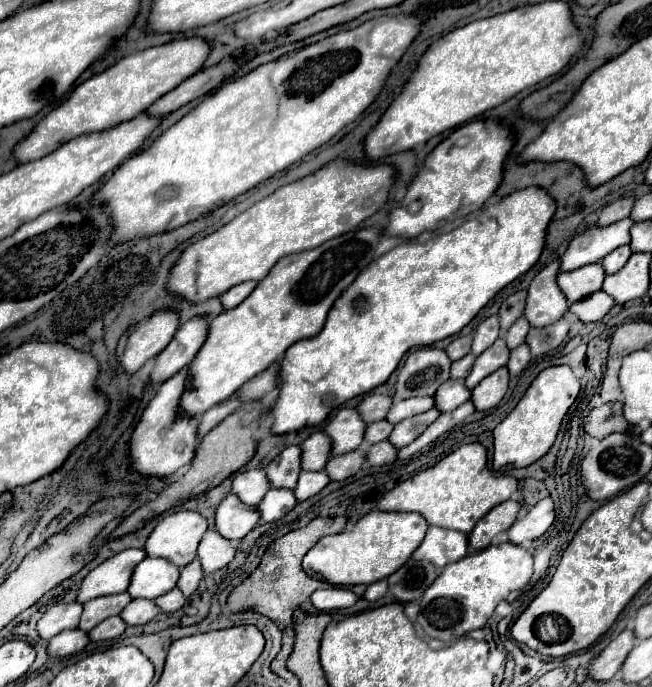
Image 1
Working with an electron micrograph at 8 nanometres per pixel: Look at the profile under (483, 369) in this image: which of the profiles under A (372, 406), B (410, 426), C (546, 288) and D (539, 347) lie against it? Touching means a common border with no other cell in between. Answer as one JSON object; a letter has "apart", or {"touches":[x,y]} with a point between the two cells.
{"A":"apart","B":"apart","C":"apart","D":"apart"}

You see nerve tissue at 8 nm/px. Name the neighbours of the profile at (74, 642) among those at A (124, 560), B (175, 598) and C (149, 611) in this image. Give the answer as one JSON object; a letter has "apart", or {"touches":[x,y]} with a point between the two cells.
{"A":"apart","B":"apart","C":"apart"}

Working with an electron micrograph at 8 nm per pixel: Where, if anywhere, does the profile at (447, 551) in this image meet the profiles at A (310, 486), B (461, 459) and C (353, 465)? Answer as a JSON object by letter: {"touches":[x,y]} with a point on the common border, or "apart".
{"A":"apart","B":{"touches":[448,528]},"C":"apart"}

